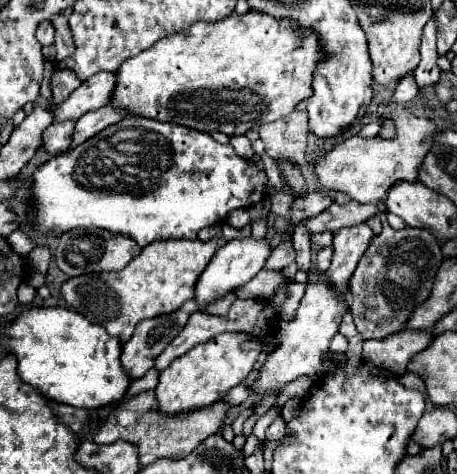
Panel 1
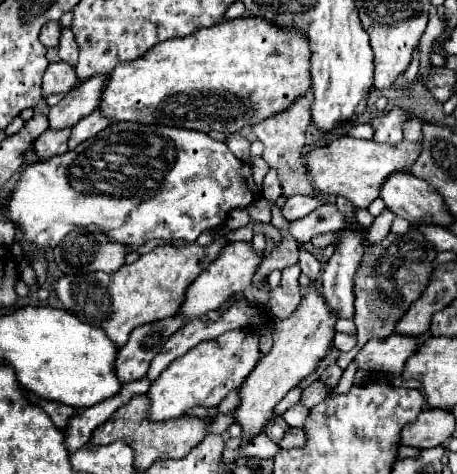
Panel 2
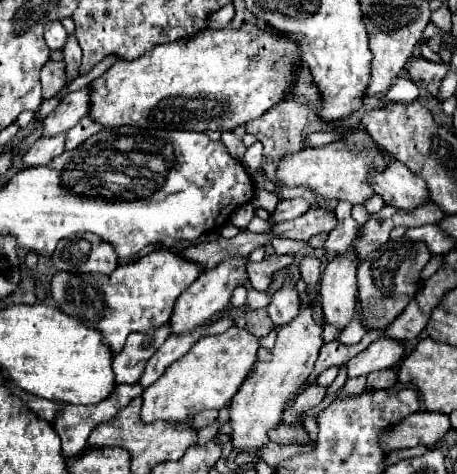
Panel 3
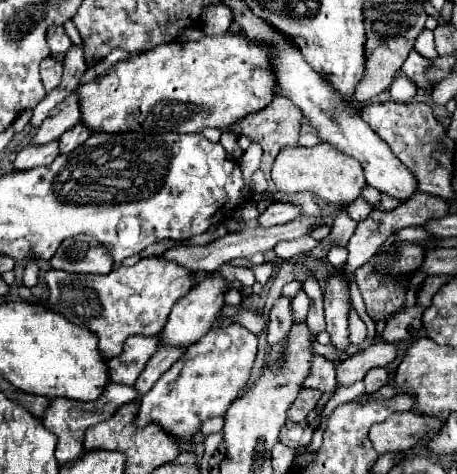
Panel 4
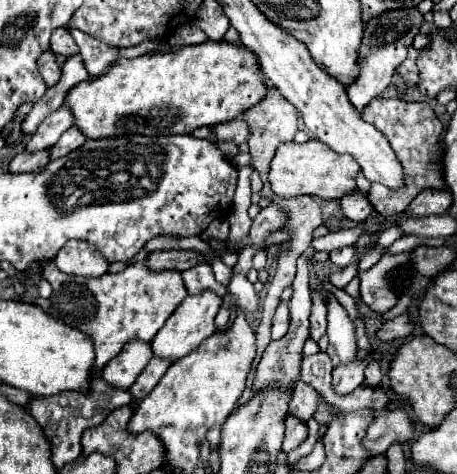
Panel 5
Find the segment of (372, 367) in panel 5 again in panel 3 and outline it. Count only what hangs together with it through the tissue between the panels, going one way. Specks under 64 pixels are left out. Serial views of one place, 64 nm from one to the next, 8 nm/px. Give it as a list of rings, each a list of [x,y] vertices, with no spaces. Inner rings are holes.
[[[392,368],[370,372],[366,380],[366,390],[380,390],[380,388],[390,388],[396,384],[396,374]]]

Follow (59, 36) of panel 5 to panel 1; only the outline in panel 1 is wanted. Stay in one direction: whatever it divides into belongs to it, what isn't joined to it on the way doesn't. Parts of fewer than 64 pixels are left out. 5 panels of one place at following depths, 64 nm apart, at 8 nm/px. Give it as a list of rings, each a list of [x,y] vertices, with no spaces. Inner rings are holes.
[[[42,22],[36,30],[36,38],[42,46],[52,46],[54,44],[54,26],[52,26],[52,22]]]

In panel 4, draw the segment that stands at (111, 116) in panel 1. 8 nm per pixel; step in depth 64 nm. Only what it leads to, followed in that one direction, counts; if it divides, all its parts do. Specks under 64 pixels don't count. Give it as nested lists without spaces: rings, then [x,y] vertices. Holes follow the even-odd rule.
[[[76,124],[74,128],[70,128],[68,132],[64,132],[60,136],[60,154],[66,154],[66,152],[72,152],[76,146],[84,144],[86,140],[90,138],[90,132],[88,128],[84,128],[84,124]]]

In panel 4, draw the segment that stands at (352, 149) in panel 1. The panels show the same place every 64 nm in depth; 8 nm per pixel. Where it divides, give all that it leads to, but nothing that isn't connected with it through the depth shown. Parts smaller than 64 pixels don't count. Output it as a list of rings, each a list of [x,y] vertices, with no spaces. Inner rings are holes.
[[[324,142],[312,148],[302,148],[302,146],[284,148],[276,156],[276,162],[272,168],[272,180],[276,184],[276,190],[280,192],[286,192],[286,194],[312,192],[326,202],[342,202],[342,204],[348,204],[350,200],[360,196],[360,190],[366,184],[360,162],[338,152],[336,148]]]

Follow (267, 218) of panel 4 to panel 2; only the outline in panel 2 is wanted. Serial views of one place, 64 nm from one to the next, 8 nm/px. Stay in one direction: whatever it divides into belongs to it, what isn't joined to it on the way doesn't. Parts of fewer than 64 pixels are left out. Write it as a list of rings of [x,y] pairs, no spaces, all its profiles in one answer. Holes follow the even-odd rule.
[[[292,196],[286,200],[286,204],[280,208],[282,216],[286,220],[298,220],[316,210],[322,202],[316,196]]]

